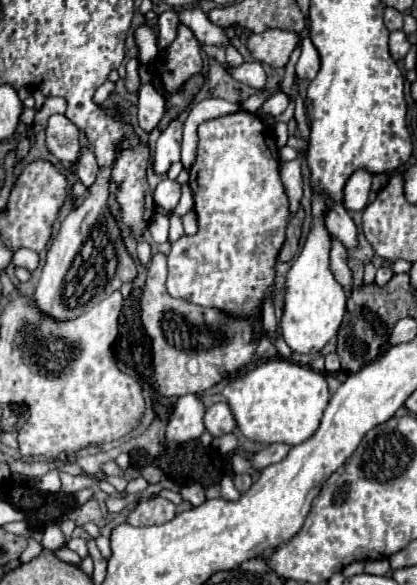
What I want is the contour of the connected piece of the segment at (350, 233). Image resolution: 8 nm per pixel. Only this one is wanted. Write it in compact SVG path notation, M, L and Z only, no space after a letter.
M328 202L328 214L326 214L326 226L330 234L342 242L348 250L354 250L358 246L358 230L354 220L350 218L344 204Z

